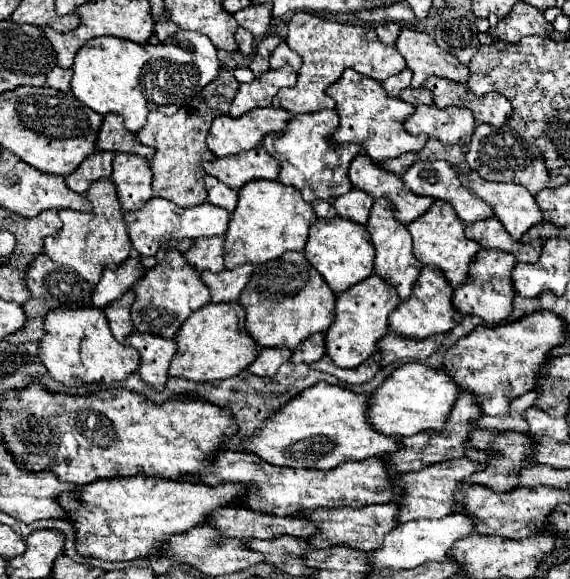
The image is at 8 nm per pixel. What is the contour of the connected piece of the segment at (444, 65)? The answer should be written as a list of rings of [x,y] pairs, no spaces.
[[[402,28],[394,46],[414,74],[412,88],[420,88],[430,76],[442,76],[456,82],[468,80],[468,68],[450,52],[442,50],[426,32]]]

